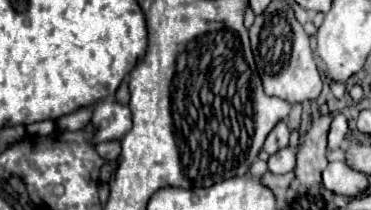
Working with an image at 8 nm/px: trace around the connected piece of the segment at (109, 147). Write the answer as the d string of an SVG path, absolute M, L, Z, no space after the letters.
M102 142L96 146L96 152L106 160L106 162L116 162L120 156L120 142Z

